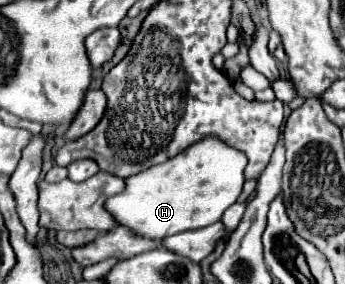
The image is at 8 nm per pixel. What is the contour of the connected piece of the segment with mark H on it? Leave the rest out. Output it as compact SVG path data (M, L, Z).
M206 137L198 145L190 145L176 157L144 169L126 179L126 189L108 197L104 209L122 227L144 239L164 239L190 229L200 229L220 221L222 213L236 203L244 185L246 155Z

